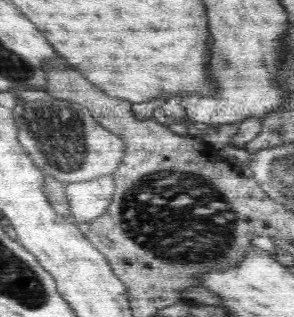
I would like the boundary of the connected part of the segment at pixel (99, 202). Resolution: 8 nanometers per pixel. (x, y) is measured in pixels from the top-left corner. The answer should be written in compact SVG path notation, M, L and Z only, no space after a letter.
M112 176L66 185L65 193L71 207L71 220L76 223L87 222L101 215L112 201L114 187Z

